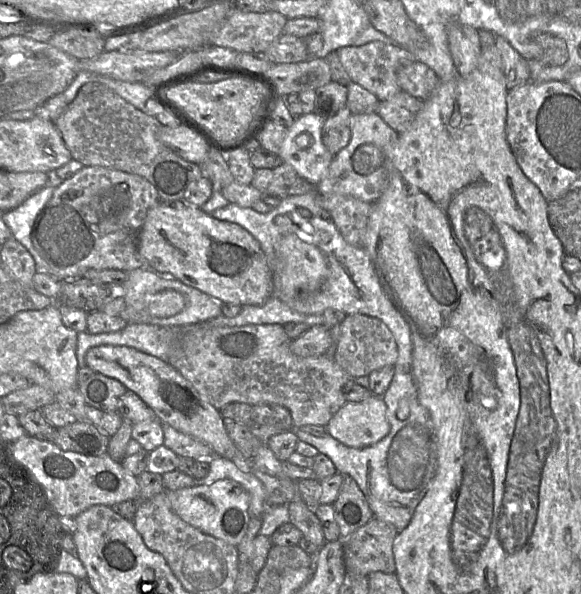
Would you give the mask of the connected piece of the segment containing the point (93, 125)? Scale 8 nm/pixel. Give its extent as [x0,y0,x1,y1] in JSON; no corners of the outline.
[55,82,203,202]

